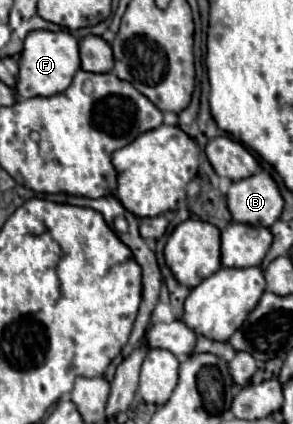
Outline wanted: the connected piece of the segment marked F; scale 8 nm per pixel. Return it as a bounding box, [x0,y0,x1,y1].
[16,31,80,99]

